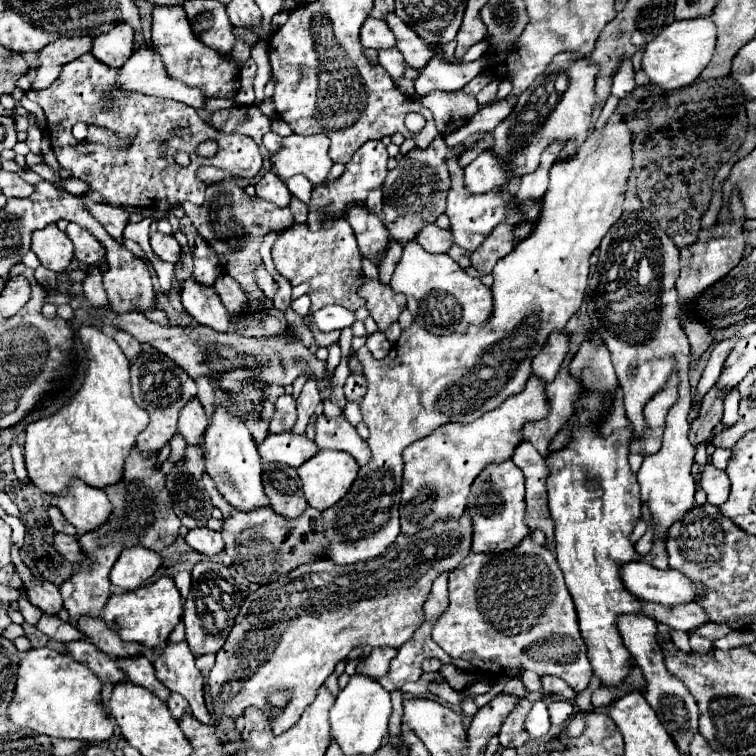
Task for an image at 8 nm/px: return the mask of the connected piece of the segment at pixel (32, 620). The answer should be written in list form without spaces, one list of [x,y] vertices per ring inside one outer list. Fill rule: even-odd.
[[[22,598],[22,600],[18,602],[18,606],[20,606],[20,614],[24,616],[24,620],[26,620],[28,624],[38,624],[38,618],[42,616],[42,612],[40,612],[36,606],[32,606],[26,598]]]

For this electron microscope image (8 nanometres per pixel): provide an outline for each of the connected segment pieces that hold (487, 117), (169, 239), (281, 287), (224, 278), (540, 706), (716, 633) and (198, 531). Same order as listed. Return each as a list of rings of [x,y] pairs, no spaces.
[[[494,102],[488,106],[482,106],[472,120],[468,120],[468,124],[464,124],[464,128],[456,130],[452,136],[448,136],[446,144],[448,146],[456,146],[460,142],[464,142],[466,138],[472,138],[474,134],[486,134],[492,132],[492,128],[496,128],[496,124],[500,124],[512,110],[510,102]]]
[[[154,232],[150,236],[150,244],[152,244],[152,250],[166,262],[172,262],[176,264],[178,258],[180,258],[180,244],[178,240],[172,236],[172,234],[162,234],[162,232]]]
[[[280,280],[280,282],[278,282],[278,290],[276,290],[276,294],[274,294],[274,304],[276,304],[276,308],[280,308],[282,312],[284,312],[286,306],[292,302],[290,292],[292,292],[292,284],[288,284],[288,280]]]
[[[222,272],[216,278],[216,282],[214,282],[212,288],[216,290],[216,294],[220,296],[220,300],[224,302],[224,306],[226,306],[226,310],[230,314],[232,312],[240,312],[240,304],[246,304],[244,290],[240,288],[240,284],[232,276],[228,276],[228,272]]]
[[[544,700],[534,702],[530,714],[526,716],[526,730],[532,738],[540,738],[548,732],[550,728],[550,716],[548,716],[548,708]]]
[[[708,622],[708,624],[702,624],[700,628],[690,630],[688,634],[690,634],[690,636],[696,634],[696,636],[702,636],[702,638],[708,638],[708,640],[716,640],[716,638],[728,634],[728,632],[730,632],[728,626],[722,626],[722,624],[716,624],[716,622]]]
[[[192,528],[186,534],[188,546],[192,546],[196,552],[202,552],[206,556],[214,556],[224,550],[224,540],[220,532],[214,532],[210,528]]]

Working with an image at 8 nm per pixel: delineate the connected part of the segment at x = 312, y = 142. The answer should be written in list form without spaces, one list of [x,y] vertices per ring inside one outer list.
[[[324,134],[286,136],[282,148],[270,154],[270,162],[280,180],[286,182],[288,178],[302,174],[312,180],[312,184],[322,184],[334,164],[328,156],[328,136]]]

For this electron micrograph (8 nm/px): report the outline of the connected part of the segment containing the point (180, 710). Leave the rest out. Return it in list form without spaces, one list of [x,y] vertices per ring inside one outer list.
[[[170,694],[170,698],[168,698],[168,708],[170,708],[170,712],[172,712],[172,716],[178,720],[184,712],[188,712],[188,702],[180,696],[180,694]]]

